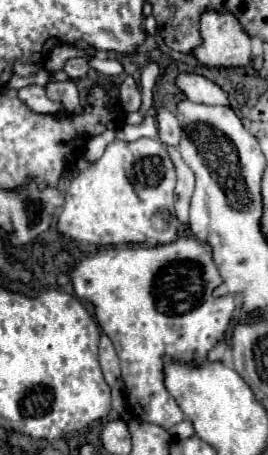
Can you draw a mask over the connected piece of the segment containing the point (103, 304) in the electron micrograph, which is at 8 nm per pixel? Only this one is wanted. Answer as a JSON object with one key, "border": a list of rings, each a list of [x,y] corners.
{"border":[[[178,237],[168,245],[156,247],[102,249],[102,253],[86,257],[72,269],[74,293],[94,305],[98,325],[116,347],[116,353],[120,357],[122,381],[126,387],[128,409],[136,419],[156,423],[160,427],[172,427],[184,419],[182,409],[164,385],[164,357],[190,367],[198,367],[202,361],[206,361],[208,351],[224,341],[236,305],[234,295],[226,295],[220,299],[212,297],[214,287],[218,287],[220,283],[222,279],[214,265],[210,247],[194,237]]]}

